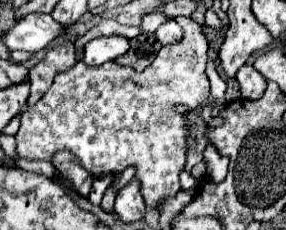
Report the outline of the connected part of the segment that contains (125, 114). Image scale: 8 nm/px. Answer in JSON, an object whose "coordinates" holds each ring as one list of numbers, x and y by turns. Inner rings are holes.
{"coordinates":[[176,17,176,23,184,29,184,39,164,45,142,73,114,61,104,63,102,67,86,67,84,63,76,63,70,71,58,73,46,95,22,113,22,125,16,133,16,153,24,159,52,161,56,151,68,149,92,177,116,175,126,167,136,167,136,179,140,181,146,207,160,209,168,197,174,197,180,191,178,175,184,171,188,137,192,135,188,113,178,113,176,107,184,105,188,111,196,111,210,97,210,81,204,73,208,61,206,35,190,17]]}

